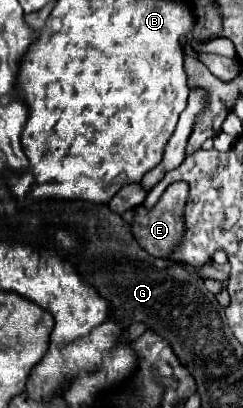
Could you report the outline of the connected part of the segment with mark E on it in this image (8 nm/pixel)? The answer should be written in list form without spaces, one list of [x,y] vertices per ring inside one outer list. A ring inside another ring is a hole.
[[[173,182],[171,186],[167,186],[167,190],[163,192],[163,196],[159,198],[159,202],[155,204],[153,210],[145,210],[143,206],[137,208],[135,218],[131,222],[133,234],[135,234],[137,242],[151,256],[169,258],[169,254],[177,248],[177,244],[181,244],[181,236],[185,234],[185,204],[187,204],[187,198],[189,198],[189,184],[187,182]]]

